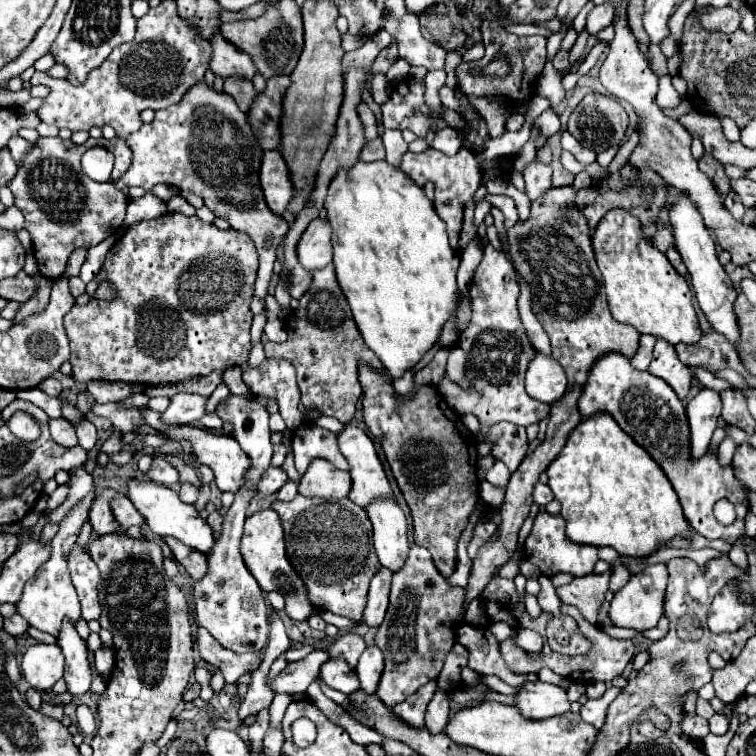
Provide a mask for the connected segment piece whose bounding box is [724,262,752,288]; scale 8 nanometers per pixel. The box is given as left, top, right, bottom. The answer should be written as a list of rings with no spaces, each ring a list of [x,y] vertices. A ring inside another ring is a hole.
[[[732,262],[726,264],[724,270],[726,270],[726,274],[730,276],[730,280],[732,280],[732,284],[734,284],[736,288],[740,288],[740,282],[742,282],[744,278],[752,276],[750,270],[748,270],[748,266],[736,266],[736,264],[732,264]]]

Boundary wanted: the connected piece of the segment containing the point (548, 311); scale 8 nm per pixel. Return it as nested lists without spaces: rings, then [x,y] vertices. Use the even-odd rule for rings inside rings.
[[[572,186],[552,188],[544,198],[532,202],[530,218],[516,222],[508,230],[508,246],[516,270],[528,280],[532,290],[532,310],[550,336],[552,358],[558,360],[568,376],[568,388],[584,384],[592,364],[610,352],[626,358],[636,354],[640,334],[622,322],[616,322],[608,310],[602,274],[596,266],[588,224],[578,208],[570,222],[560,218],[564,204],[574,196]]]

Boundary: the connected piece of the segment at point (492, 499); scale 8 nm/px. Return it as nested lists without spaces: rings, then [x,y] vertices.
[[[480,484],[480,496],[492,508],[496,508],[504,502],[504,492],[506,492],[506,488],[496,488],[492,484]]]

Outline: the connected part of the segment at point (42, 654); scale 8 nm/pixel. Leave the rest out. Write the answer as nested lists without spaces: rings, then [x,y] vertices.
[[[30,646],[22,658],[22,672],[34,690],[50,690],[64,674],[64,654],[60,646]]]

